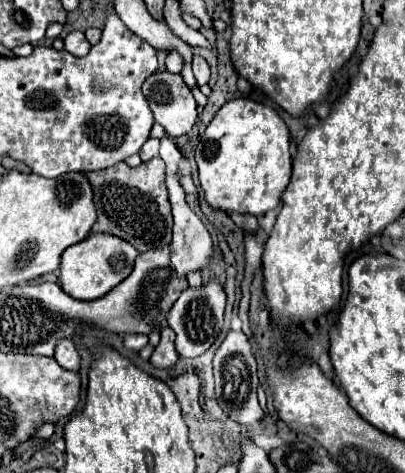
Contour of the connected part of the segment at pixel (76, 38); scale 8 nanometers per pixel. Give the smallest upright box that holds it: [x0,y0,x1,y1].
[63,31,91,57]

